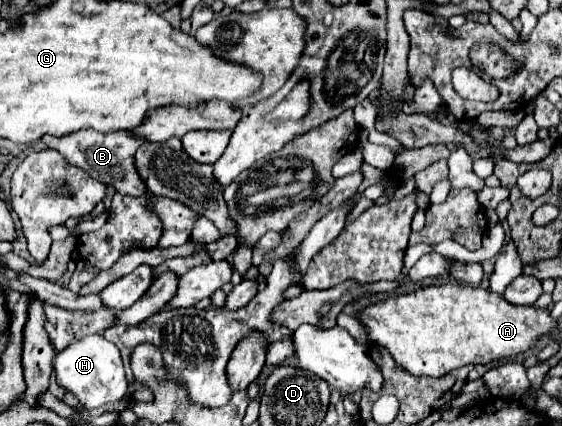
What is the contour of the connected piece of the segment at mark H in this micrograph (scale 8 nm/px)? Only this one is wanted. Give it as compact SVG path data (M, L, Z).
M95 334L67 346L67 350L57 354L55 370L57 370L57 382L65 390L73 392L83 408L101 408L109 402L123 400L127 394L127 378L121 352L103 334Z

